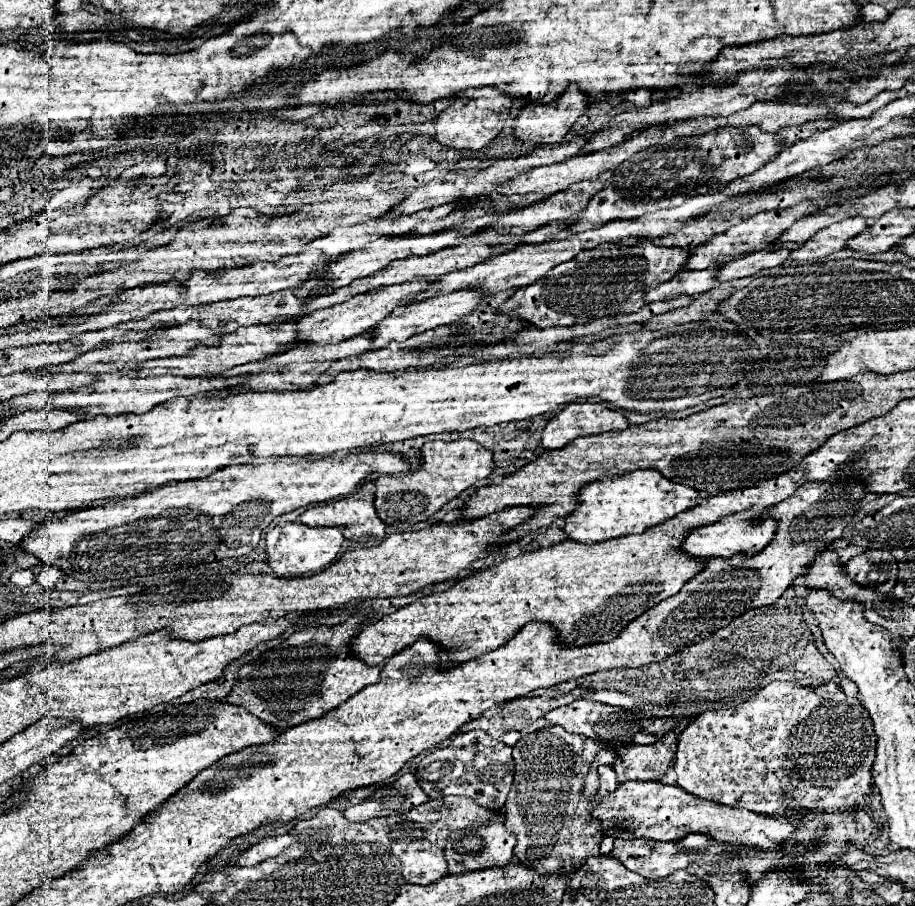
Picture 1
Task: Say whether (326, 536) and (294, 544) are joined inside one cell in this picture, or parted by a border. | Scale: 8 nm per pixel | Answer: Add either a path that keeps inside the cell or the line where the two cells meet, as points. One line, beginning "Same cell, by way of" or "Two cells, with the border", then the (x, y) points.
Same cell, by way of (312, 546)

